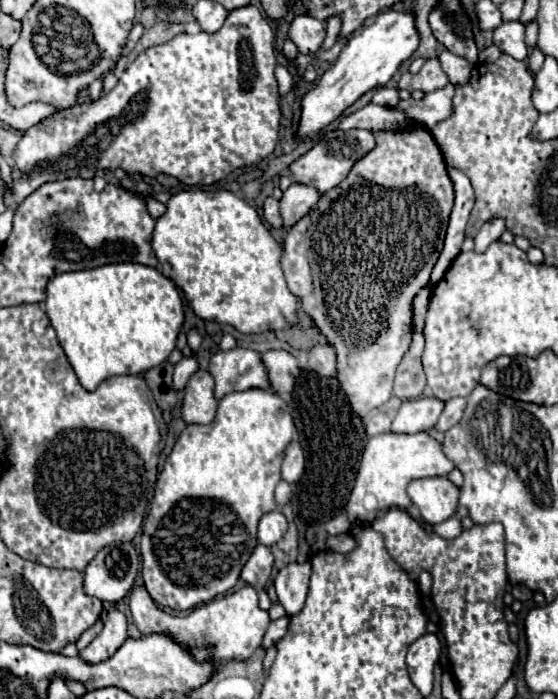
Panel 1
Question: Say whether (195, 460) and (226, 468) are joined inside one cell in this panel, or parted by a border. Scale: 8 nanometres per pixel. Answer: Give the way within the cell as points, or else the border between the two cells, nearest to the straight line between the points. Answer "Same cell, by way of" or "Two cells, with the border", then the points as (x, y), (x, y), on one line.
Same cell, by way of (202, 475)

